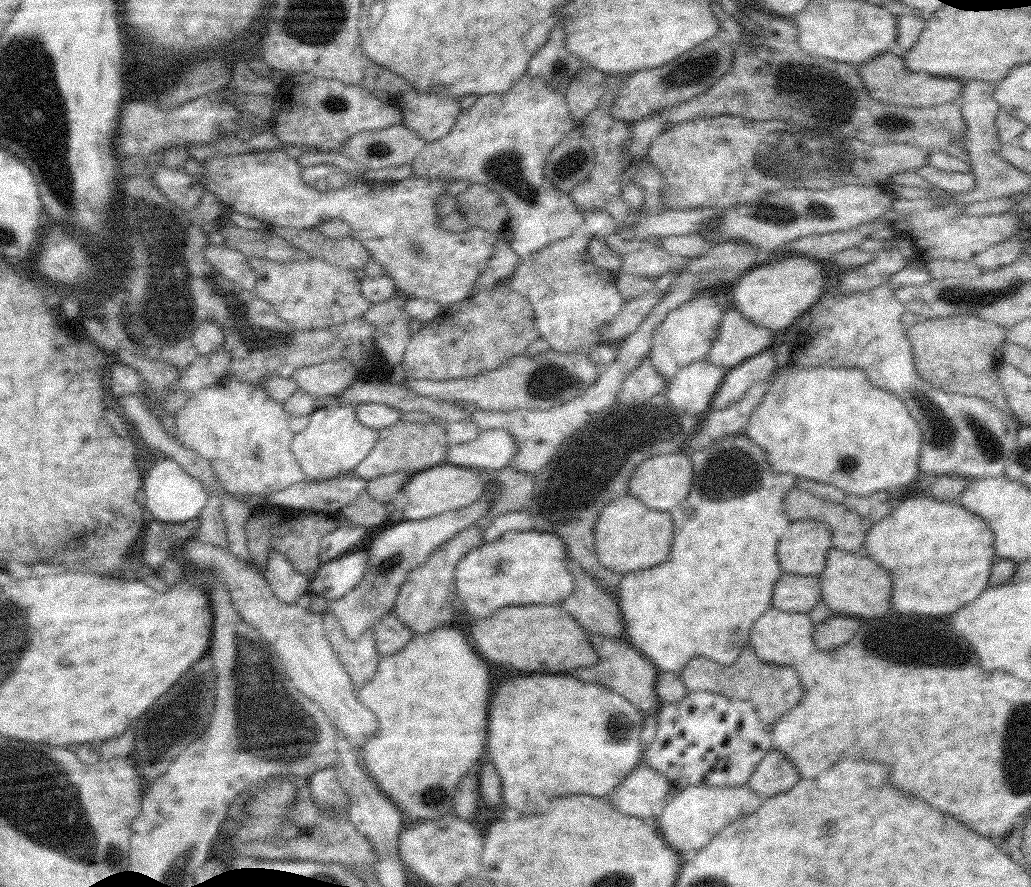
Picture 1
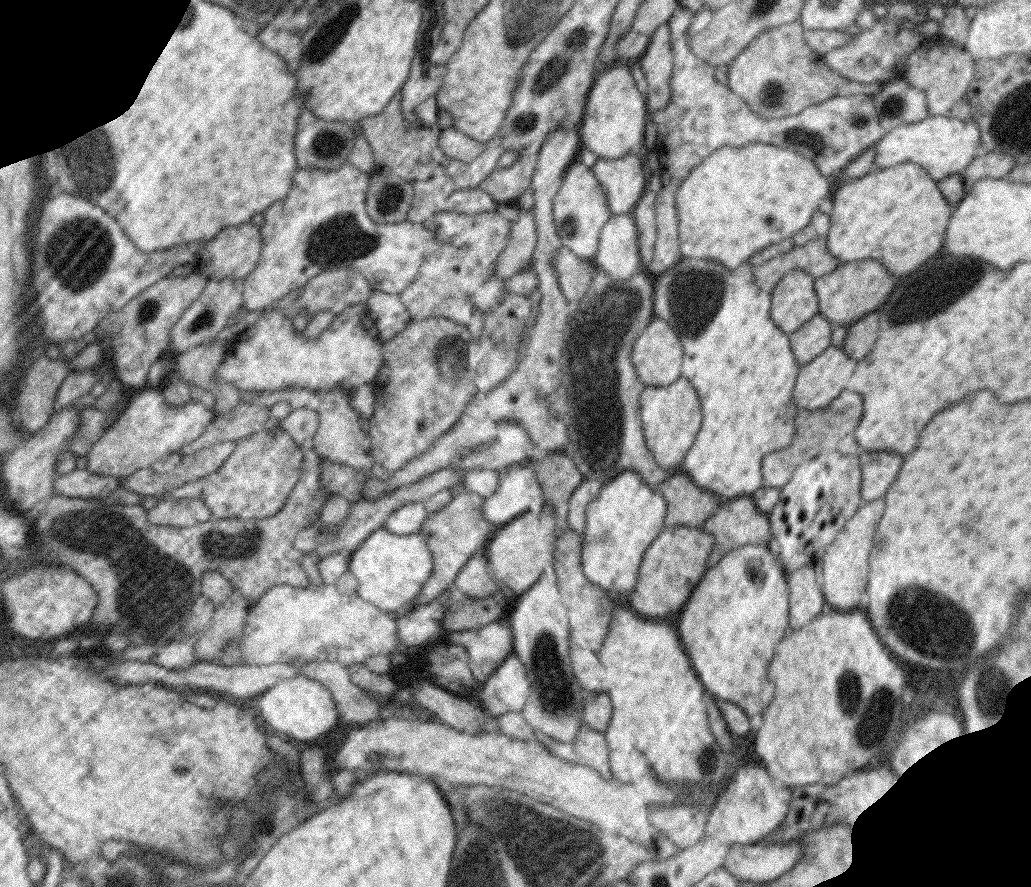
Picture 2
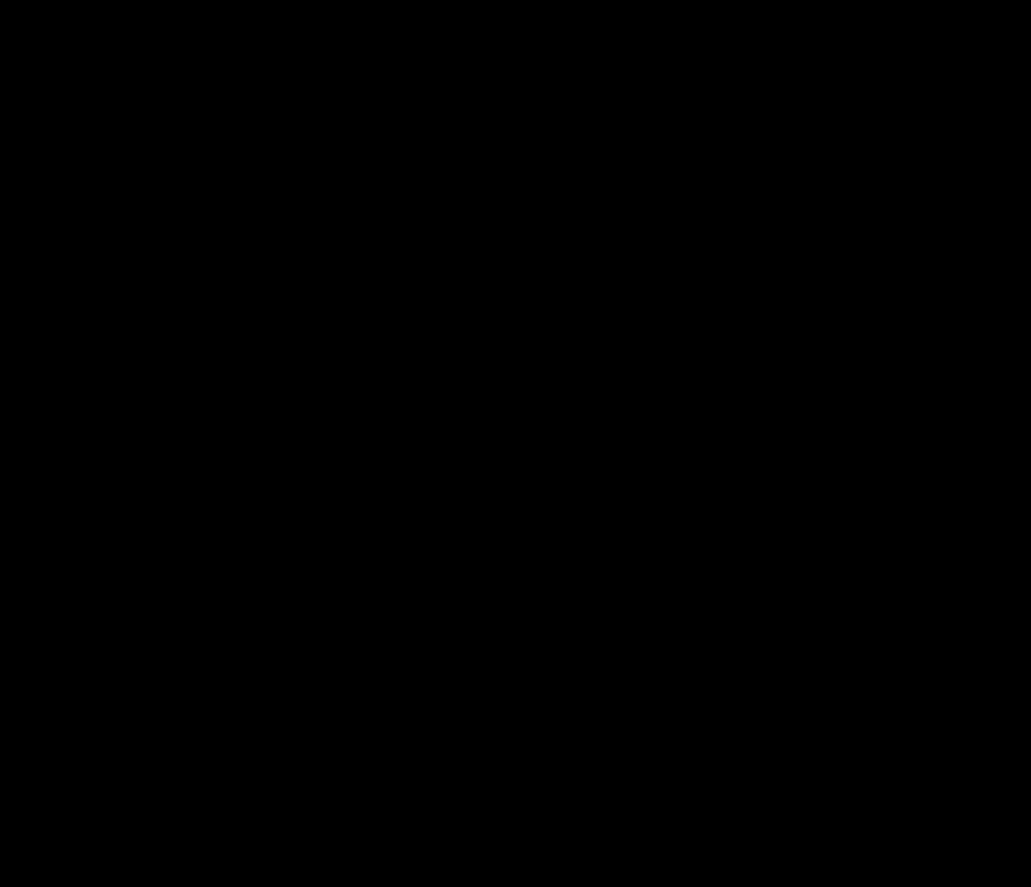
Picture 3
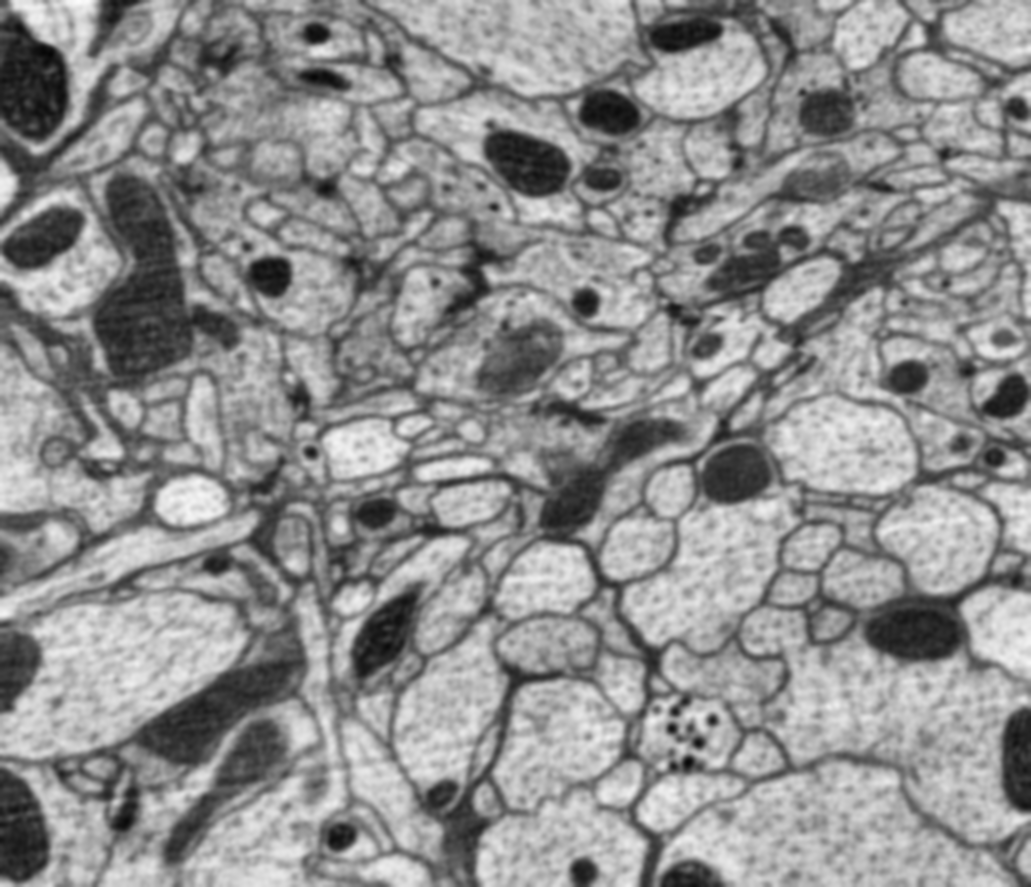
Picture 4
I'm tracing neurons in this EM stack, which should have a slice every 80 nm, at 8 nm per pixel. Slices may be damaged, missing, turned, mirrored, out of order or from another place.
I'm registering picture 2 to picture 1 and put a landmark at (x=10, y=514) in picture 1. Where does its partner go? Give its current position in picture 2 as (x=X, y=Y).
(x=182, y=836)

